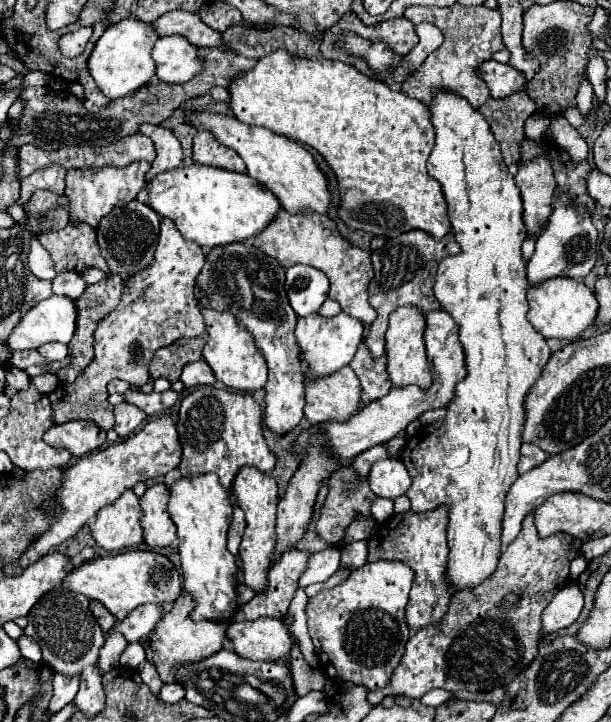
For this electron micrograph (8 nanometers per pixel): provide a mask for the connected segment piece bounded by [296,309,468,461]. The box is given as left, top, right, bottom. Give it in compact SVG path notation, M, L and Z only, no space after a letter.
M442 309L428 313L426 315L424 342L428 360L436 360L436 367L432 369L432 375L434 375L432 385L428 389L424 389L424 391L420 387L416 387L416 385L392 387L386 397L382 397L382 399L374 401L372 405L364 407L360 411L360 415L358 413L352 415L352 419L348 419L344 423L320 423L320 425L314 425L312 429L300 433L298 443L296 443L296 453L302 455L308 449L310 433L324 431L324 433L328 433L328 445L326 445L328 453L332 453L340 461L354 459L358 453L362 453L362 451L366 451L366 449L370 449L374 445L386 443L392 437L396 437L398 433L402 433L406 429L406 425L410 421L414 421L416 417L420 417L424 411L446 407L454 397L456 383L462 381L468 375L468 371L466 371L466 355L464 355L464 347L462 347L462 343L458 339L458 329L460 329L458 323L448 313L444 313Z

